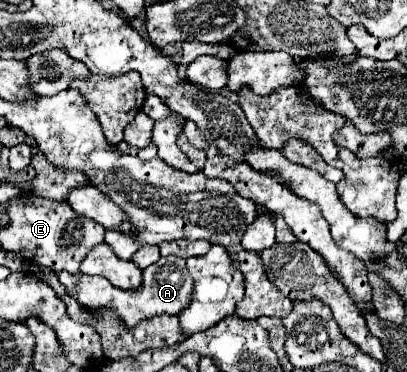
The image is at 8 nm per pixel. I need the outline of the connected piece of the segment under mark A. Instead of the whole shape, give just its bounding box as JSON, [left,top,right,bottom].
[59,256,193,328]

